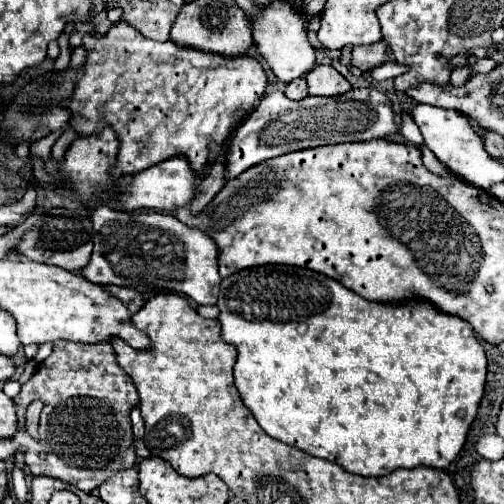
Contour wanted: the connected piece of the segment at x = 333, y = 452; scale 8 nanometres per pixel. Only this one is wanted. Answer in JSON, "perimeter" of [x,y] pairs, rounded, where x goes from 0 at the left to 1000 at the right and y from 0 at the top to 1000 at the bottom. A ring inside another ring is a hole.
{"perimeter":[[[506,530],[474,538],[450,554],[438,558],[438,581],[431,601],[438,625],[438,649],[442,649],[442,677],[470,688],[474,708],[466,720],[466,768],[478,780],[482,800],[498,812],[502,827],[518,843],[518,851],[569,883],[581,883],[621,907],[649,911],[657,919],[669,919],[692,938],[712,938],[720,946],[760,946],[772,942],[784,931],[808,927],[863,927],[863,931],[887,931],[911,895],[919,891],[919,879],[927,871],[931,847],[942,835],[958,776],[962,776],[962,748],[966,748],[966,708],[962,692],[942,669],[938,649],[899,625],[883,625],[855,609],[851,601],[835,597],[812,597],[800,605],[764,605],[764,601],[736,601],[712,585],[704,585],[696,573],[681,569],[673,558],[661,558],[637,542],[625,542],[617,534],[593,534],[593,530]]]}

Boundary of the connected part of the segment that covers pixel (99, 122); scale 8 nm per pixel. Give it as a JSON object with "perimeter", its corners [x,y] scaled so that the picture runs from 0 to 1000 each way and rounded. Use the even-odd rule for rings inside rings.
{"perimeter":[[[248,42],[224,50],[208,73],[188,77],[185,69],[165,69],[165,93],[173,97],[173,117],[165,129],[169,149],[157,157],[157,165],[149,165],[149,188],[141,204],[133,204],[133,220],[141,220],[137,252],[153,264],[153,272],[181,272],[200,264],[204,252],[224,252],[240,284],[232,323],[220,335],[224,355],[268,347],[347,308],[367,312],[379,335],[391,347],[403,347],[415,323],[415,284],[442,284],[470,240],[514,204],[530,173],[526,141],[502,113],[478,109],[466,117],[446,117],[438,109],[351,93],[343,81],[312,85],[284,73]]]}

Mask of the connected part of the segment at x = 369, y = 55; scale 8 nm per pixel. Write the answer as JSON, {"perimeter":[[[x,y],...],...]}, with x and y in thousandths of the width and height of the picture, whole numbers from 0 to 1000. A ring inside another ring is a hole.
{"perimeter":[[[752,81],[744,89],[712,89],[696,101],[696,129],[712,133],[716,141],[736,141],[740,133],[768,121],[768,85]]]}

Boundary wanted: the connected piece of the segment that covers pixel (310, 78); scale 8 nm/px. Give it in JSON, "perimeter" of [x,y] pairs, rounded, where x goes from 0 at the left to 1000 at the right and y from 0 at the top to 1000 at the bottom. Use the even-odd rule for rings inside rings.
{"perimeter":[[[653,129],[621,133],[605,149],[605,157],[609,157],[609,169],[613,169],[613,188],[657,192],[657,188],[677,188],[677,185],[696,181],[692,161]]]}

